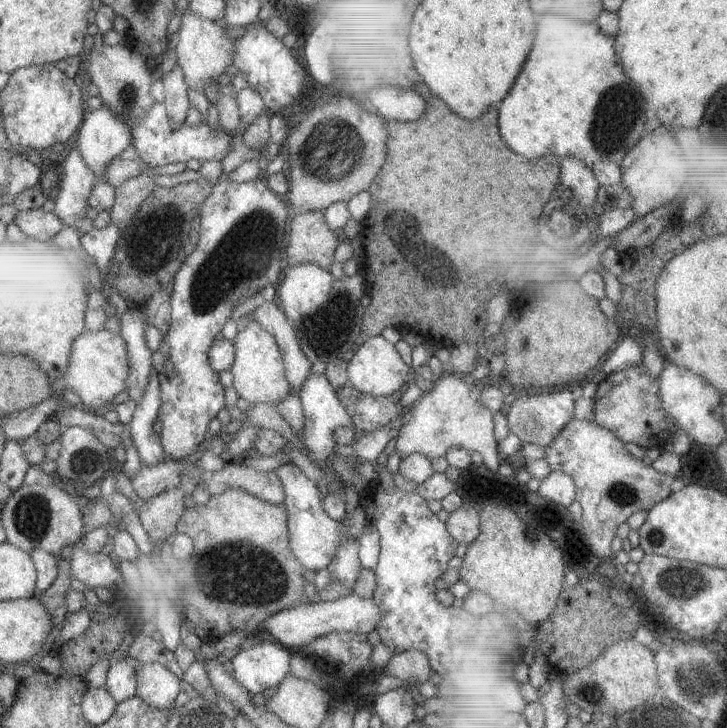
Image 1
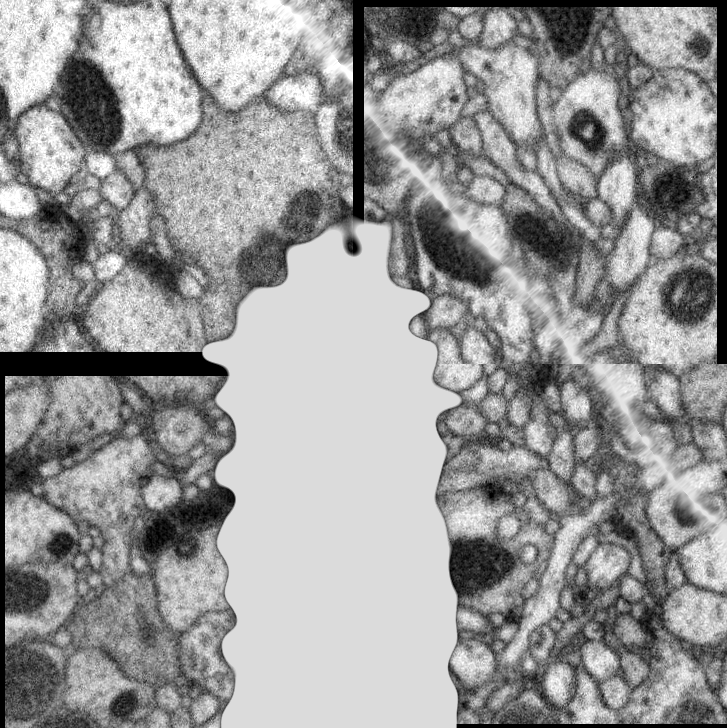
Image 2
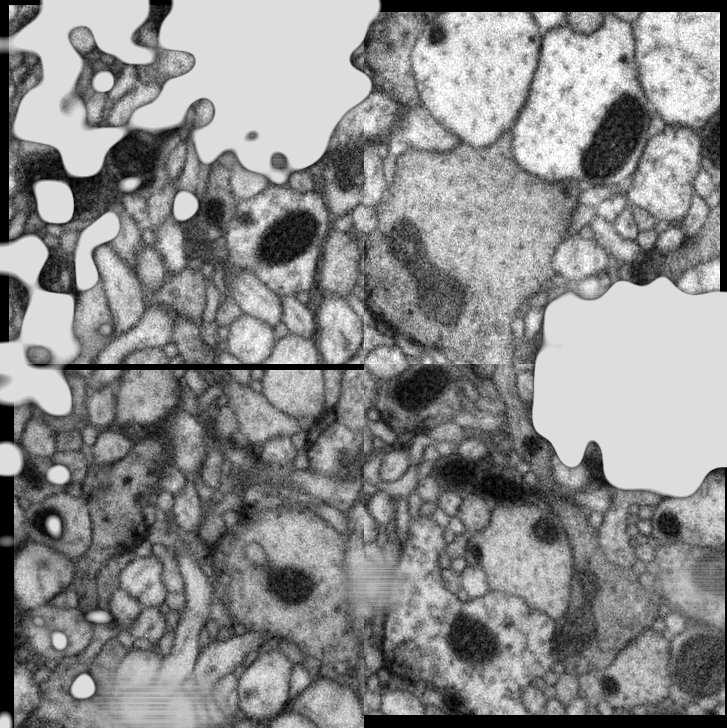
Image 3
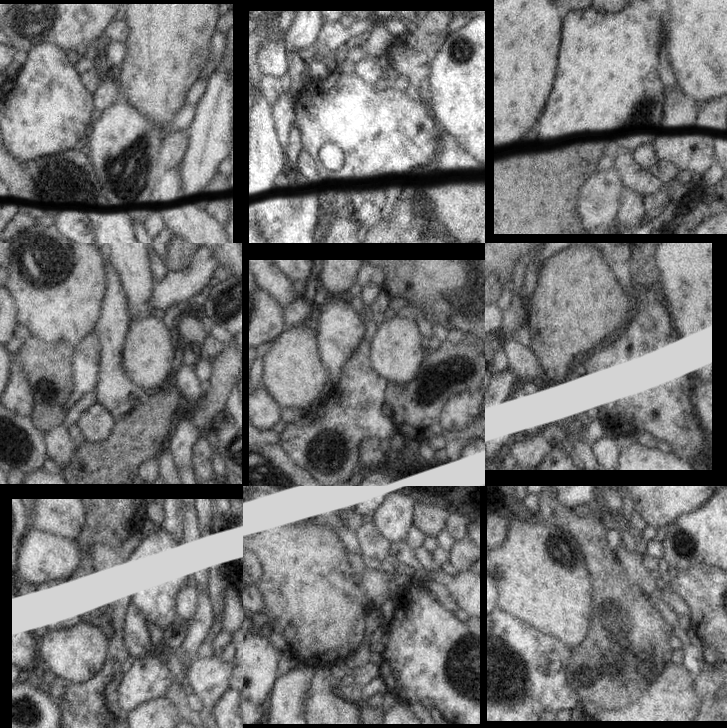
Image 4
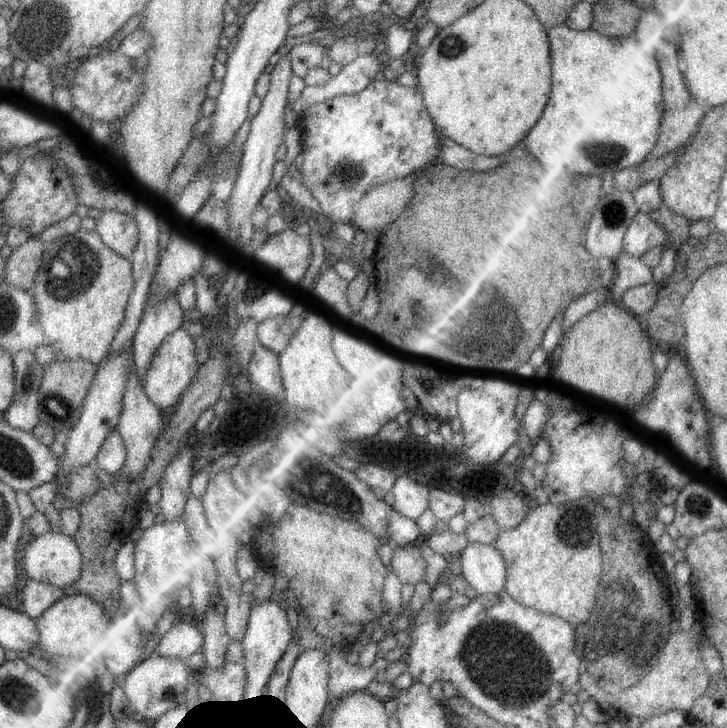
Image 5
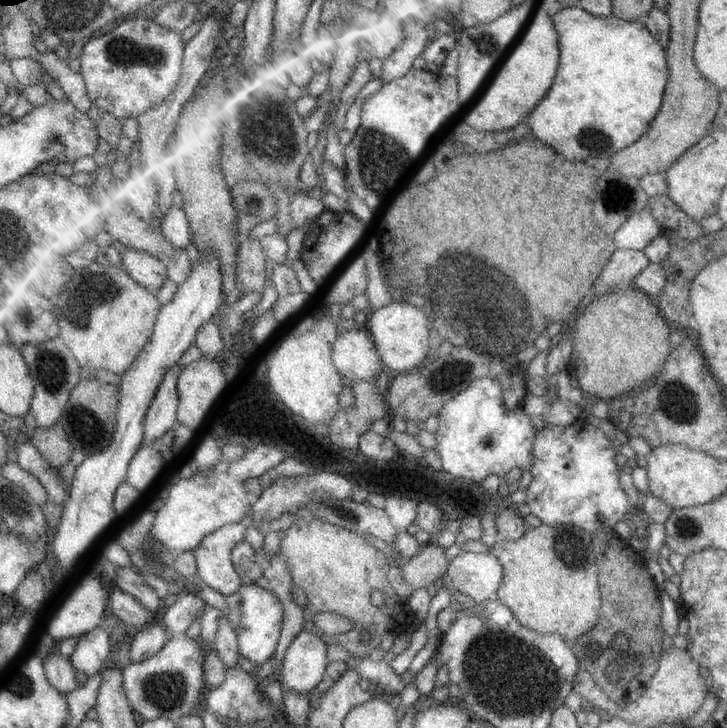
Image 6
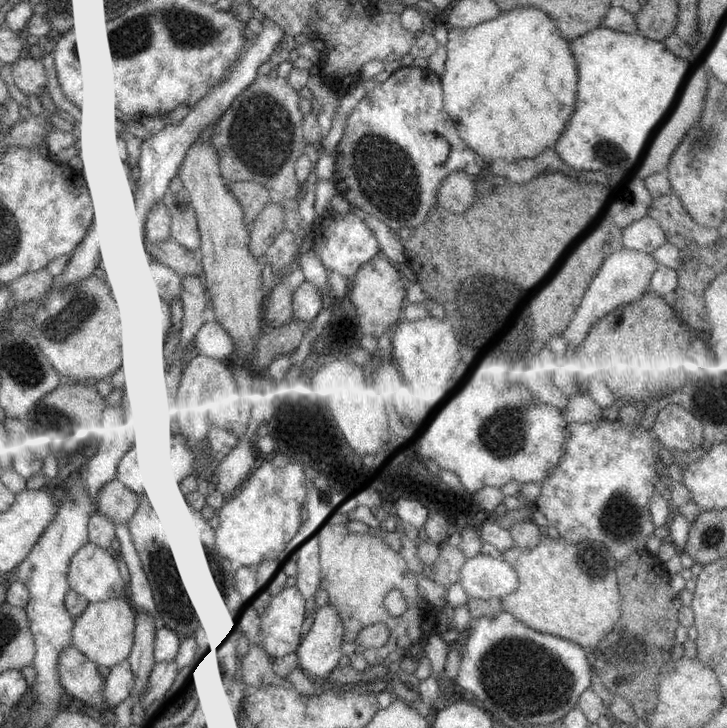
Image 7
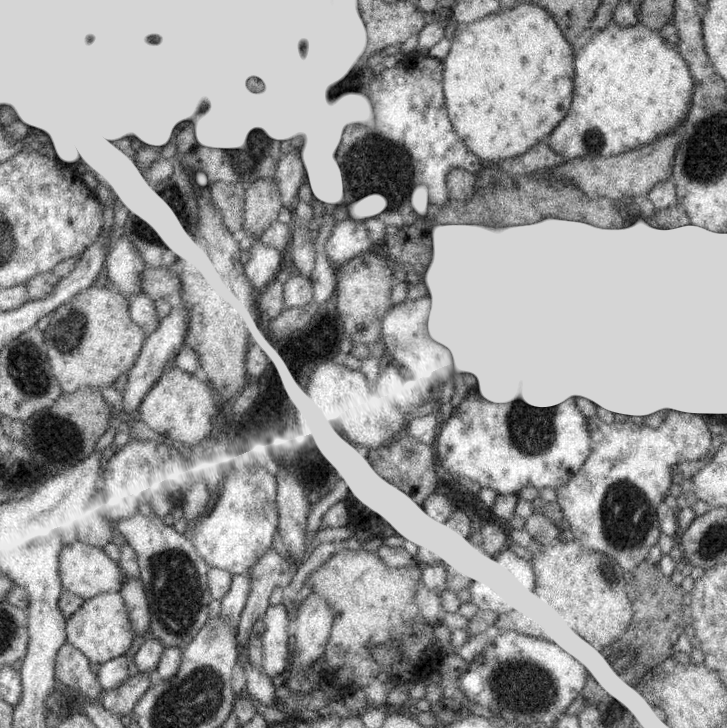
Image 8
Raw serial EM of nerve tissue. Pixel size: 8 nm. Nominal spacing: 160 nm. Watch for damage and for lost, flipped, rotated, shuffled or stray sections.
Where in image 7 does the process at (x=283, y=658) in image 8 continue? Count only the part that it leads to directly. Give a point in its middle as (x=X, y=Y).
(x=282, y=624)

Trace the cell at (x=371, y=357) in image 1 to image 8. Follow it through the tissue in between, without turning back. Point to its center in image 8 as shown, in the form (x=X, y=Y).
(x=419, y=333)

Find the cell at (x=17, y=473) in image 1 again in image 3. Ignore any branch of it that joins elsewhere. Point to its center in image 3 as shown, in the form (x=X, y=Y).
(x=38, y=440)

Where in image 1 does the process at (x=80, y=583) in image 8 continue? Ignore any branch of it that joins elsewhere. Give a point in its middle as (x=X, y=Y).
(x=6, y=573)

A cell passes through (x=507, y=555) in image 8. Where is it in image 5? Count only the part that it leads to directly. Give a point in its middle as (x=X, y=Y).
(x=480, y=565)

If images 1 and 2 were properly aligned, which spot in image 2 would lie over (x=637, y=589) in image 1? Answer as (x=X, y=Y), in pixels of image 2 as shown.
(x=89, y=595)

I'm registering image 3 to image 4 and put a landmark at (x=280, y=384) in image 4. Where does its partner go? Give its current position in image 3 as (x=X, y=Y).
(x=293, y=398)

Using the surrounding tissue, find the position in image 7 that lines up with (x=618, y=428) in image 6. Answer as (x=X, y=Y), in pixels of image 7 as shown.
(x=641, y=428)

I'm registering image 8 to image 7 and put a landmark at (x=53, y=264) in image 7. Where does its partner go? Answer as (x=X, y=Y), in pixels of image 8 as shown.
(x=48, y=273)

